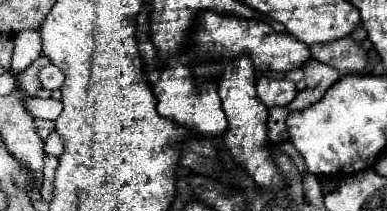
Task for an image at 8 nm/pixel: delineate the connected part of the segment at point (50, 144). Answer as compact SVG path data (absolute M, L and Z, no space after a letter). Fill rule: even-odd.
M51 132L47 136L47 140L45 140L45 152L53 154L57 158L61 156L61 152L63 152L63 140L61 140L61 136L57 132Z

